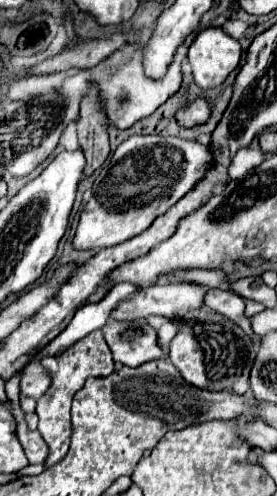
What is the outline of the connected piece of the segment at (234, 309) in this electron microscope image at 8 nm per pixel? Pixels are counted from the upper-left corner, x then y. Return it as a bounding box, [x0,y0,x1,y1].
[203,288,254,336]

